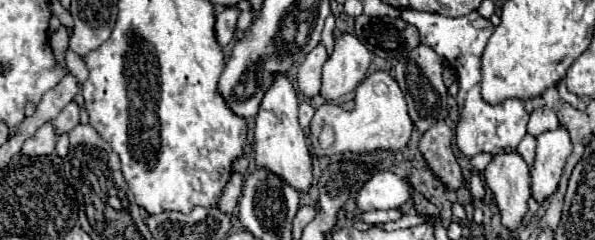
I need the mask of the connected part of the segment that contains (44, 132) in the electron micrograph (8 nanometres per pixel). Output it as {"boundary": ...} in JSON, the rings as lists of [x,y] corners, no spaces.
{"boundary":[[[46,123],[42,125],[32,137],[26,139],[22,151],[26,155],[52,155],[54,153],[54,147],[56,147],[56,139],[58,139],[58,133],[54,129],[52,123]]]}

